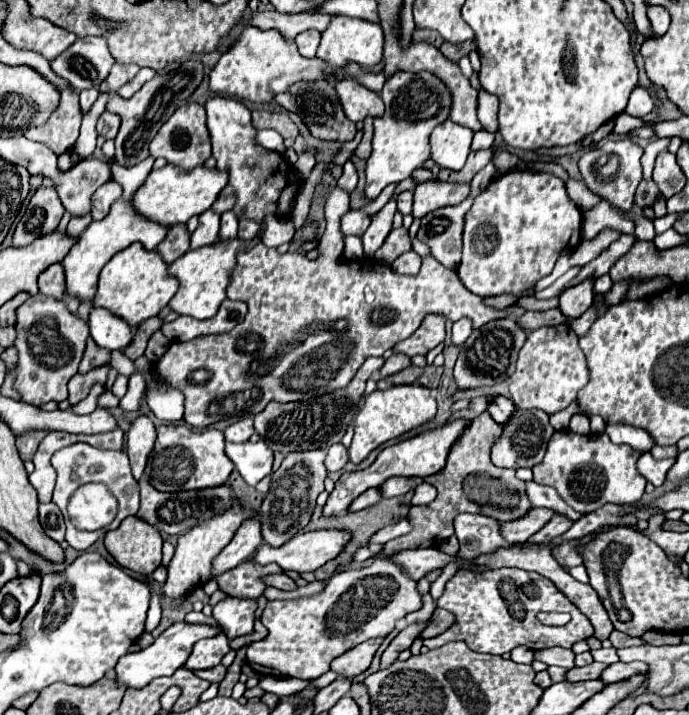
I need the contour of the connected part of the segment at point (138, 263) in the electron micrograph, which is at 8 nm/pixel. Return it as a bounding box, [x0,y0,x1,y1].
[93,245,177,327]

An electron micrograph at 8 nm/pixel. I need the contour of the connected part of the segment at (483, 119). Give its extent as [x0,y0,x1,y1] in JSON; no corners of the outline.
[477,91,499,133]

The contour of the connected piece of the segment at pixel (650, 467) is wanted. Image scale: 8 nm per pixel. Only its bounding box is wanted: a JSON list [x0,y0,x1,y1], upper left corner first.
[637,453,673,487]

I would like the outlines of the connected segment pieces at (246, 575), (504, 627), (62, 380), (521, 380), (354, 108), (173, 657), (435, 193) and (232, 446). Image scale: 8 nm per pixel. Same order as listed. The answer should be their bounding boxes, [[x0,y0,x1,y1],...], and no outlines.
[[217,561,283,599],[423,567,593,655],[13,293,89,405],[511,323,589,415],[335,79,383,123],[115,623,221,687],[413,183,469,219],[225,443,273,485]]

